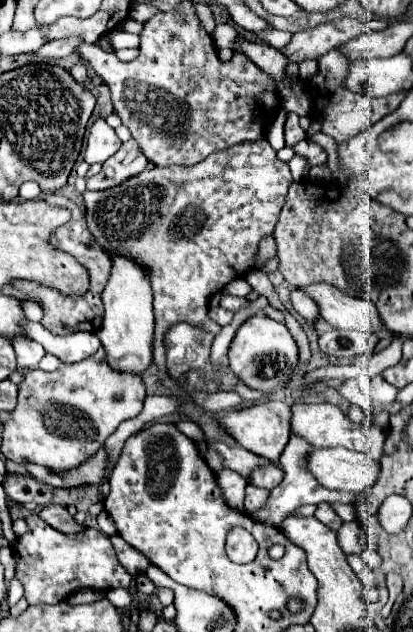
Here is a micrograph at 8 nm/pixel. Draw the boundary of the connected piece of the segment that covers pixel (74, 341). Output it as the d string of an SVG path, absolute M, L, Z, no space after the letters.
M33 321L25 323L25 333L29 333L31 339L41 343L45 347L45 351L57 355L65 363L83 361L101 347L101 341L95 333L79 331L73 335L57 337L57 335L51 335L49 331L45 331L41 323L33 323Z

